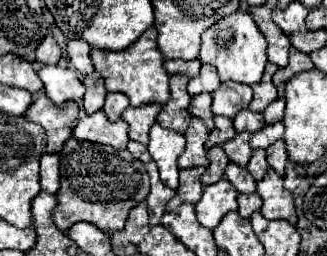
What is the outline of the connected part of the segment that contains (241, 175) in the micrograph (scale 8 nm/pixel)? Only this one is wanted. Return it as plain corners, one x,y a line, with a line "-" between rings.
229,164
225,170
225,178
229,178
231,184
237,188
237,192
241,192
241,194
253,194
255,192
255,180
247,168
241,168
237,164

